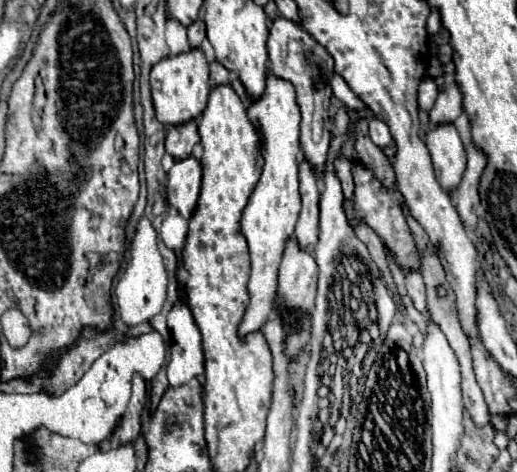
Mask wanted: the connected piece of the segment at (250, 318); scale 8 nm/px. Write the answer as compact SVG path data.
M231 75L233 91L245 101L249 121L253 121L259 137L261 137L261 155L265 159L261 179L255 187L255 191L249 197L249 203L241 217L241 233L247 239L249 253L251 253L251 279L249 279L249 307L243 315L243 321L239 325L239 337L245 337L247 333L261 331L267 317L275 309L275 291L277 291L277 269L285 251L287 239L295 231L295 223L301 211L301 197L299 197L299 163L304 159L300 147L300 122L301 113L295 101L295 89L289 81L283 81L279 77L269 75L267 77L267 89L261 99L255 103L247 103L245 87L241 81Z

